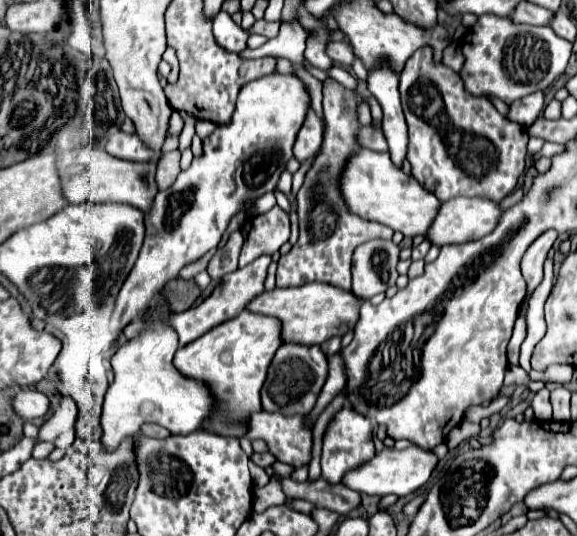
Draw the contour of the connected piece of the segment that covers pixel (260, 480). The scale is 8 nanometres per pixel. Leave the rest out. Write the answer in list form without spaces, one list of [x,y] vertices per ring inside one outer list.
[[[250,461],[250,473],[252,473],[252,481],[254,481],[254,487],[264,487],[266,483],[268,483],[268,475],[266,475],[266,471],[262,469],[262,467],[258,467],[256,463],[252,463]]]

